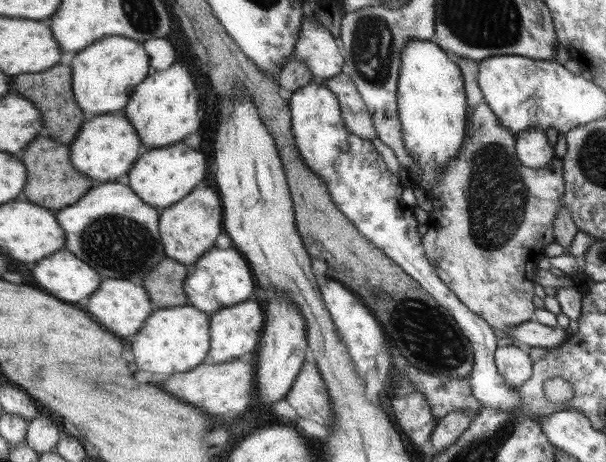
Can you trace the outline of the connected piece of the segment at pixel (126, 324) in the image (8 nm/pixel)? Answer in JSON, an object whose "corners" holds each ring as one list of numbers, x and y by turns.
{"corners":[[103,279,99,289,93,294,93,299,89,299,85,311,89,311,93,319,97,319,97,323,101,323,107,331,119,337,130,338,142,329,155,308,152,307,152,300,142,284,127,279]]}

